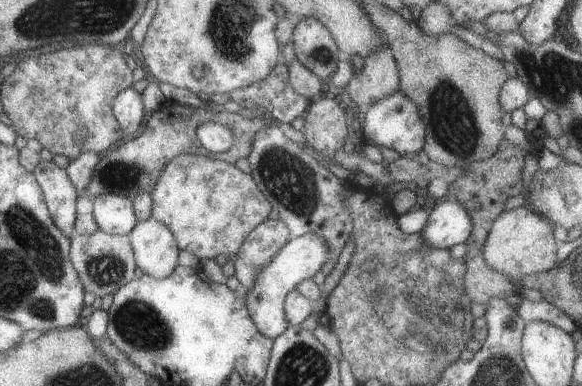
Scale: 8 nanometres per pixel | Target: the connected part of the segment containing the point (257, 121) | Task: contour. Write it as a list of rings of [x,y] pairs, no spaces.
[[[224,109],[217,112],[217,117],[219,117],[219,123],[231,130],[233,134],[232,145],[227,151],[209,152],[208,156],[214,160],[221,160],[230,164],[234,164],[235,161],[243,159],[243,157],[247,158],[253,134],[265,125],[265,116],[246,119]]]

